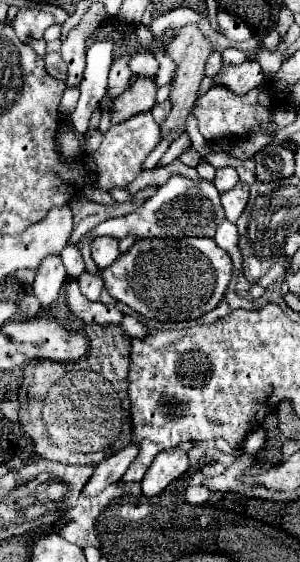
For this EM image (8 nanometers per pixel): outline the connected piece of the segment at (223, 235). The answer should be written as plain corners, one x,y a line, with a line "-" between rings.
223,221
221,225
219,225
219,229
217,229
217,235
215,235
215,241
217,241
217,245
221,247
221,249
225,249
229,255
231,255
231,259
233,259
233,265
235,265
235,271
237,273
241,273
241,253
239,253
239,249
237,249
237,227
235,227
235,223
231,223
231,221

